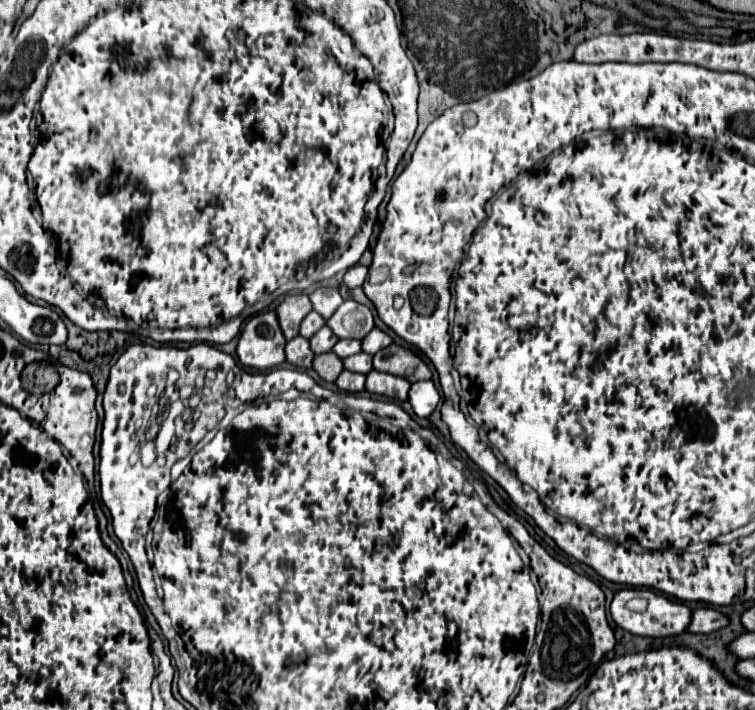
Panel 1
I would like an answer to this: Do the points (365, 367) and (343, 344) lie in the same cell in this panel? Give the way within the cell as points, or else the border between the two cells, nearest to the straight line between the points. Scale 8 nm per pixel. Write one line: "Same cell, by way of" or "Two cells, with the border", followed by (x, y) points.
Two cells, with the border (343, 360), (346, 359), (346, 357), (351, 357), (352, 355), (357, 355), (358, 353), (362, 352)

